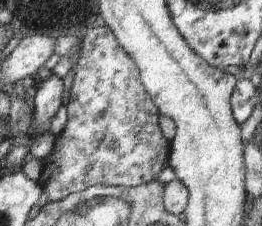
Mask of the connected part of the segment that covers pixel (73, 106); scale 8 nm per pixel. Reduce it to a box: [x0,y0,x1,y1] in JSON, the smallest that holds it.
[38,27,170,202]

